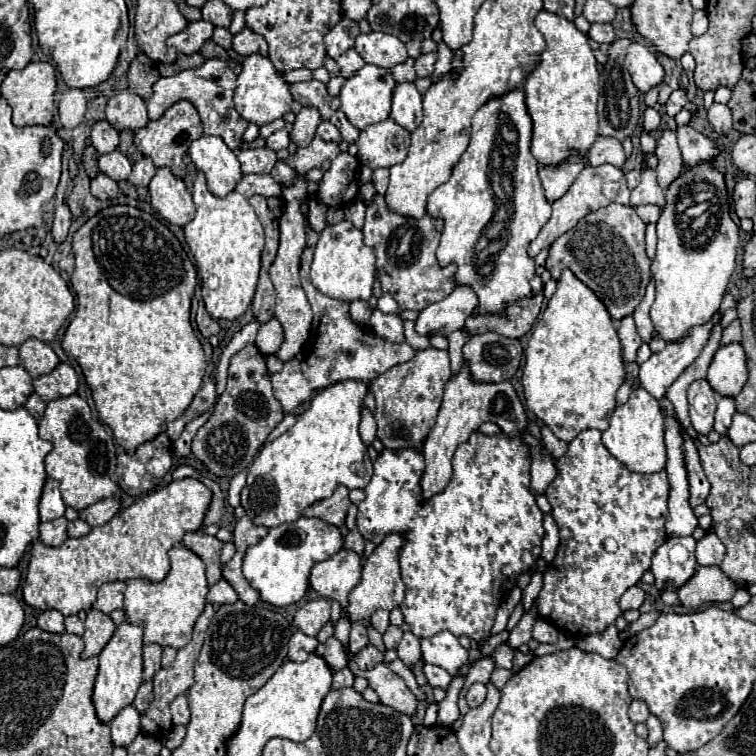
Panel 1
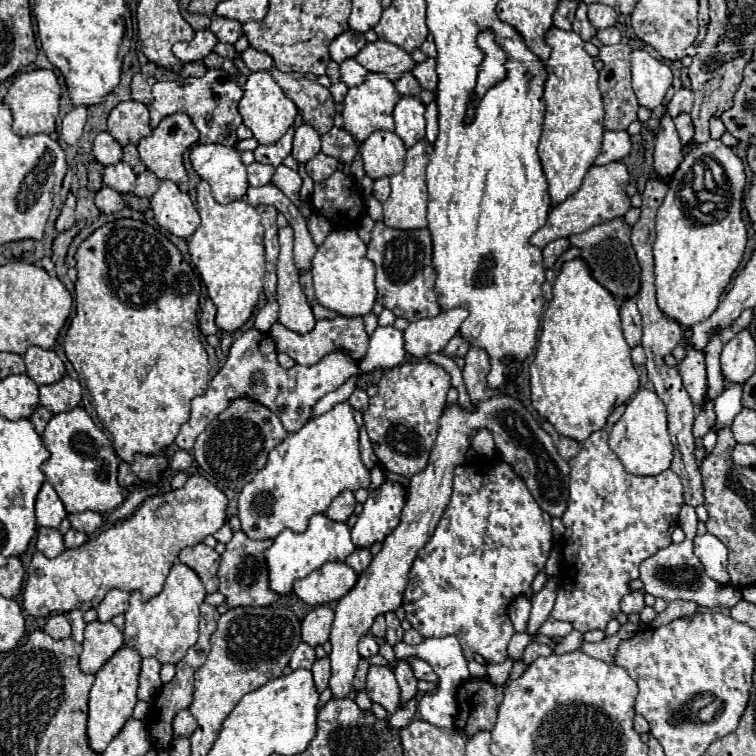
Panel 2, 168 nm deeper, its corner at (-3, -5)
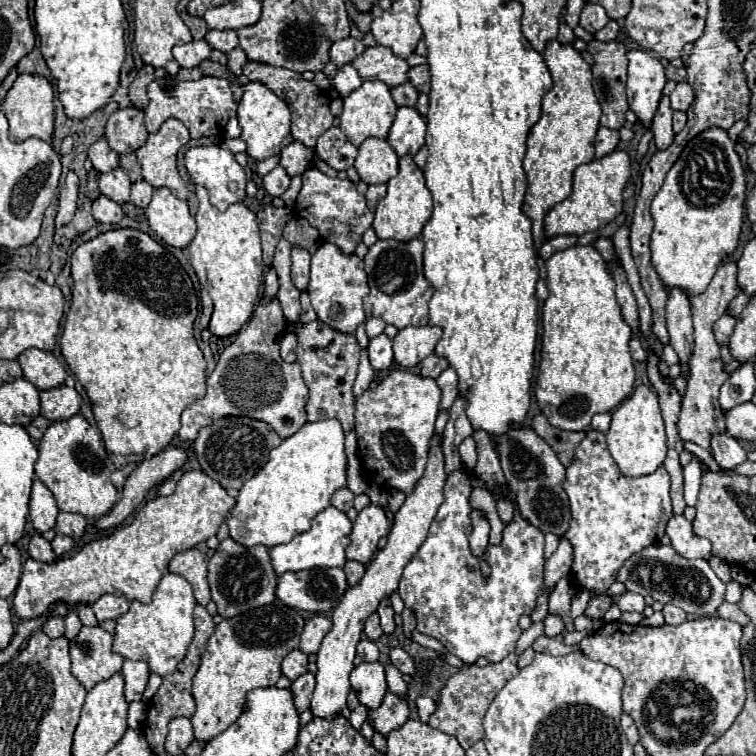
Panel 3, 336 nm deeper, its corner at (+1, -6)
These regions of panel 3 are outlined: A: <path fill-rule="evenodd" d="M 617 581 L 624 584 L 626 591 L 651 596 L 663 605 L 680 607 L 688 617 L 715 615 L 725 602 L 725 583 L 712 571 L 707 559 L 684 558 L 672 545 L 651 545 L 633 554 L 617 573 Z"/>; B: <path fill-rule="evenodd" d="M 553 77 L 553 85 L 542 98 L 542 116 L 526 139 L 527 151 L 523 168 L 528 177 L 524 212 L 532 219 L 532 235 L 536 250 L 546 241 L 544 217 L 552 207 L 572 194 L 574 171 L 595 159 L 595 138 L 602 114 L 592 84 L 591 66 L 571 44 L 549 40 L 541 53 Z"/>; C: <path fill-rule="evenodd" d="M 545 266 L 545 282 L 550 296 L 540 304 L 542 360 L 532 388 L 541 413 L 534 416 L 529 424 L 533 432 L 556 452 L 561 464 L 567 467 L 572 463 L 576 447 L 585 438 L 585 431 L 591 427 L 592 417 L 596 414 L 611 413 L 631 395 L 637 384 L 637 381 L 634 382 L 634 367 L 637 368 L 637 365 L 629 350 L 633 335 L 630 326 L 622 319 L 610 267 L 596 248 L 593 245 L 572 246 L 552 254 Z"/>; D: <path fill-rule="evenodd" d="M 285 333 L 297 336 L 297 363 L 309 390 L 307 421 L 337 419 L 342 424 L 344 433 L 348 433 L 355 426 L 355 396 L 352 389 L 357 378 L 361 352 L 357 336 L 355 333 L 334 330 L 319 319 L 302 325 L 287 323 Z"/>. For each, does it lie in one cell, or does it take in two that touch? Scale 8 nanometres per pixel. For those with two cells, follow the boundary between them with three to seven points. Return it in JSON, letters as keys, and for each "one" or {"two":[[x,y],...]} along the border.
{"A":"one","B":"one","C":{"two":[[540,413],[555,427],[567,431],[584,432]]},"D":"one"}

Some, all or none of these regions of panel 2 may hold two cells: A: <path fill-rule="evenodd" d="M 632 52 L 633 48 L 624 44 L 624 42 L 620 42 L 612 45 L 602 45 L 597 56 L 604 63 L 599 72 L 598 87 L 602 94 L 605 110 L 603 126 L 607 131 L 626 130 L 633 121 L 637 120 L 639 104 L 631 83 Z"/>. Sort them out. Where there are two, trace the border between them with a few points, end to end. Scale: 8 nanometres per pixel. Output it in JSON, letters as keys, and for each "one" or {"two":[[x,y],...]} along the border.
{"A":"one"}

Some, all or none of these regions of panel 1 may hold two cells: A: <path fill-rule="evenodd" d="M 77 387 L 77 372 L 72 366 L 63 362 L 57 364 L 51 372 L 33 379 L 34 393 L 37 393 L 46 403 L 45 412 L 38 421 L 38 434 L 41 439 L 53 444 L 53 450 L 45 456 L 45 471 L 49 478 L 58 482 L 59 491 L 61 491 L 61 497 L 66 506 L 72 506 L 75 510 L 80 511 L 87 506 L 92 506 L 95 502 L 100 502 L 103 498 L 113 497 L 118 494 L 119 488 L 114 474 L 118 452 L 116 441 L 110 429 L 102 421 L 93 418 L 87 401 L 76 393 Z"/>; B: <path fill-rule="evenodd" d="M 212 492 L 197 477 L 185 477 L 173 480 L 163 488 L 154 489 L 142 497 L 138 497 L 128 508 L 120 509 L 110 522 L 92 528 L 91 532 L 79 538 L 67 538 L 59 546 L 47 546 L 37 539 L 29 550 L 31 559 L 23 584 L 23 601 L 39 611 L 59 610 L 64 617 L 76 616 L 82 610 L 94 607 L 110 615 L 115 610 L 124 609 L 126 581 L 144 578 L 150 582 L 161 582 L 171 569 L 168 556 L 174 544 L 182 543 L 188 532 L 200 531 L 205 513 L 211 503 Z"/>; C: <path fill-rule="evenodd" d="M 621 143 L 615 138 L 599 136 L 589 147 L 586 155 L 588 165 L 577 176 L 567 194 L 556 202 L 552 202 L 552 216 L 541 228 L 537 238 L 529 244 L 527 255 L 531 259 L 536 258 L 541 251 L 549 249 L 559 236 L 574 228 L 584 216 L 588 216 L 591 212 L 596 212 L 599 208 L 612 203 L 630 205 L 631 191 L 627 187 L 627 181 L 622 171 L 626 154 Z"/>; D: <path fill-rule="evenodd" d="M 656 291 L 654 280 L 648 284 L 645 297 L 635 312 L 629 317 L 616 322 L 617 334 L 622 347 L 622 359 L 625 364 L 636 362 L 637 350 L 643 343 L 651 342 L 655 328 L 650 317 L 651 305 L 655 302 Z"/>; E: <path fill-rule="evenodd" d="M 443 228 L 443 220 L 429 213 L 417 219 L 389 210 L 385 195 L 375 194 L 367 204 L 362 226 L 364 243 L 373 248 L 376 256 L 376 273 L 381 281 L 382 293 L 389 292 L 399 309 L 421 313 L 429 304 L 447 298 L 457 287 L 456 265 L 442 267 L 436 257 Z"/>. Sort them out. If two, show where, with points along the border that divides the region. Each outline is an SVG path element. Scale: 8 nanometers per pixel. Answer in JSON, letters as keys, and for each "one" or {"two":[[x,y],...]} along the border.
{"A":{"two":[[75,393],[56,397],[46,403]]},"B":{"two":[[125,581],[116,579],[103,583],[96,592],[94,606]]},"C":{"two":[[588,165],[596,166],[603,163],[611,163],[621,169]]},"D":{"two":[[632,315],[636,332],[644,342]]},"E":"one"}

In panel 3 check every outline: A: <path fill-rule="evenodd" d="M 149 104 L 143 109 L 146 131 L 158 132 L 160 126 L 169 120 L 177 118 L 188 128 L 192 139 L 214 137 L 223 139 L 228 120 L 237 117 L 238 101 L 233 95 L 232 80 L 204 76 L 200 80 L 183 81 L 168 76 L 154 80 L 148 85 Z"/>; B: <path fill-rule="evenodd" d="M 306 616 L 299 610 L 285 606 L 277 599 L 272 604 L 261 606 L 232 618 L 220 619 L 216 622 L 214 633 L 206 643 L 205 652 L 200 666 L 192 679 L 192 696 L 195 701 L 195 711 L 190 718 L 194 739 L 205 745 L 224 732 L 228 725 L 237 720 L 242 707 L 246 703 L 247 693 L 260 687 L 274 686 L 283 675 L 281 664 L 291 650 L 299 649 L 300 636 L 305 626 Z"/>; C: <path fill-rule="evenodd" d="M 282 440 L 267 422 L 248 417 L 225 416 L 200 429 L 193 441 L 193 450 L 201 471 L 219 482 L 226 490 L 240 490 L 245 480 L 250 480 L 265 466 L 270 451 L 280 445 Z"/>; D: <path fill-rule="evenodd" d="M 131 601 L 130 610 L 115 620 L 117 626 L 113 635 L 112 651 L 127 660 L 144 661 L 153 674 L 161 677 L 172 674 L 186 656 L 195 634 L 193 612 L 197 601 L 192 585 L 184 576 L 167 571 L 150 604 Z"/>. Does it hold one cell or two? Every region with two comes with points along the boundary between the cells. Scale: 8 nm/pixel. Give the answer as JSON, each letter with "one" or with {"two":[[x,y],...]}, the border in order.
{"A":"one","B":"one","C":"one","D":"one"}

